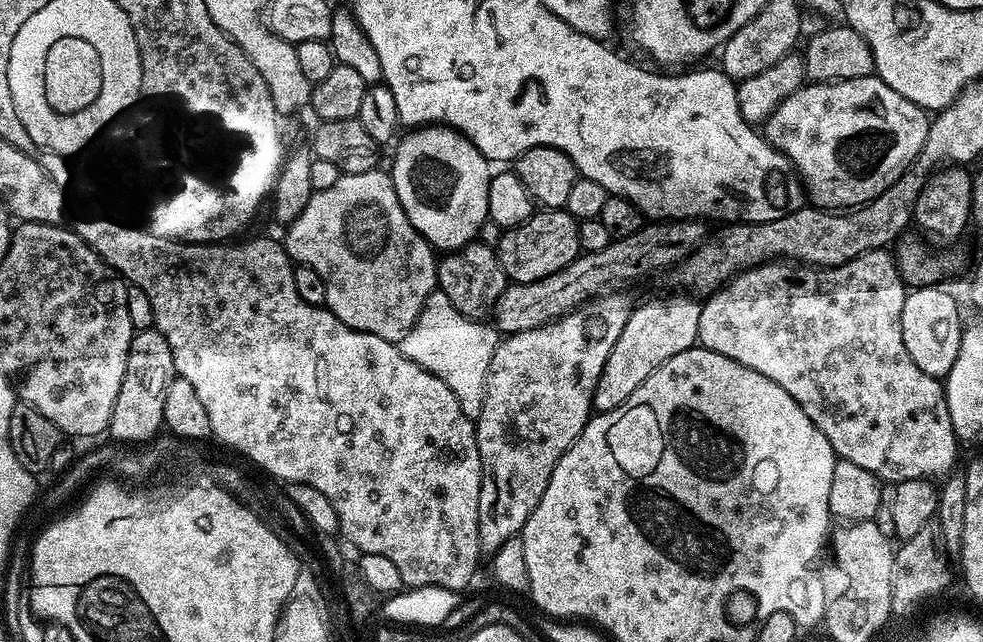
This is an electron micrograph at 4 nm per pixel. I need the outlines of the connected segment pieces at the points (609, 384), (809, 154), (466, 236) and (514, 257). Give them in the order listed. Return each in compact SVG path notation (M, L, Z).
M680 295L684 296L676 296L673 300L648 300L633 307L626 326L622 326L622 334L618 334L618 342L614 342L614 350L610 350L610 358L606 358L606 366L602 366L596 387L592 389L592 407L596 412L609 412L622 406L658 366L670 362L674 354L697 347L702 304L691 300L696 299L691 295Z
M873 74L827 84L805 83L771 112L762 125L762 135L772 147L790 158L804 182L807 199L815 207L852 210L878 198L878 194L886 191L916 161L926 142L929 123L929 113L902 98L898 90L890 90L886 82Z
M425 126L409 131L407 135L396 148L390 175L398 202L402 202L406 218L410 218L410 226L414 226L437 253L447 254L465 248L479 237L480 228L488 219L488 187L493 177L493 173L488 172L489 160L461 132L452 128Z
M540 210L530 217L525 224L519 224L516 228L505 231L500 243L495 245L496 257L500 260L500 265L505 276L513 284L525 284L526 282L538 282L558 270L562 270L574 258L581 255L580 239L578 230L580 225L567 210Z

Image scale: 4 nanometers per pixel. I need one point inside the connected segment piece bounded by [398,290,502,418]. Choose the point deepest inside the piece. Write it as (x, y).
(457, 348)

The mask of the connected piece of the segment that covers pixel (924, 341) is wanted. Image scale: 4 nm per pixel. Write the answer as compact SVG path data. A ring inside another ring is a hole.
M916 286L905 295L902 306L902 342L906 342L906 354L914 358L914 366L922 374L946 378L958 358L962 346L965 321L960 320L960 304L944 289L944 286Z

